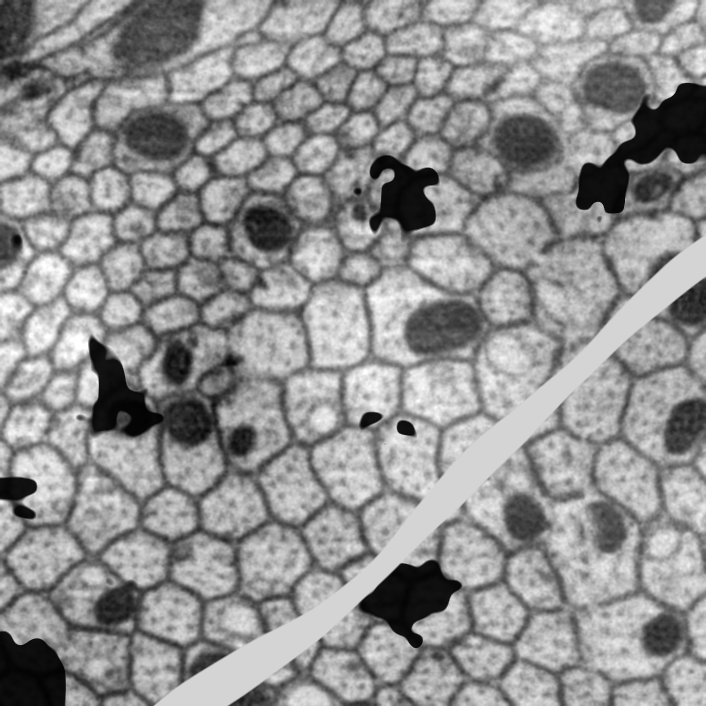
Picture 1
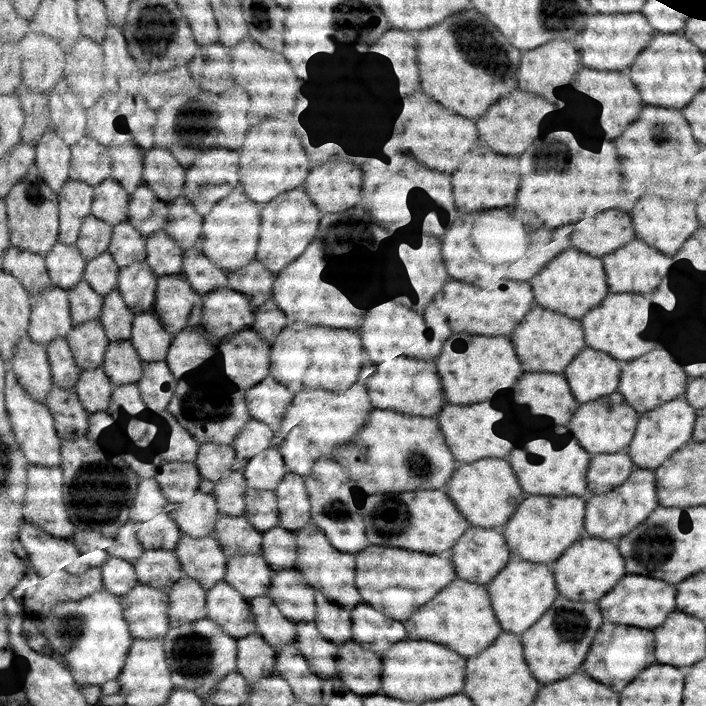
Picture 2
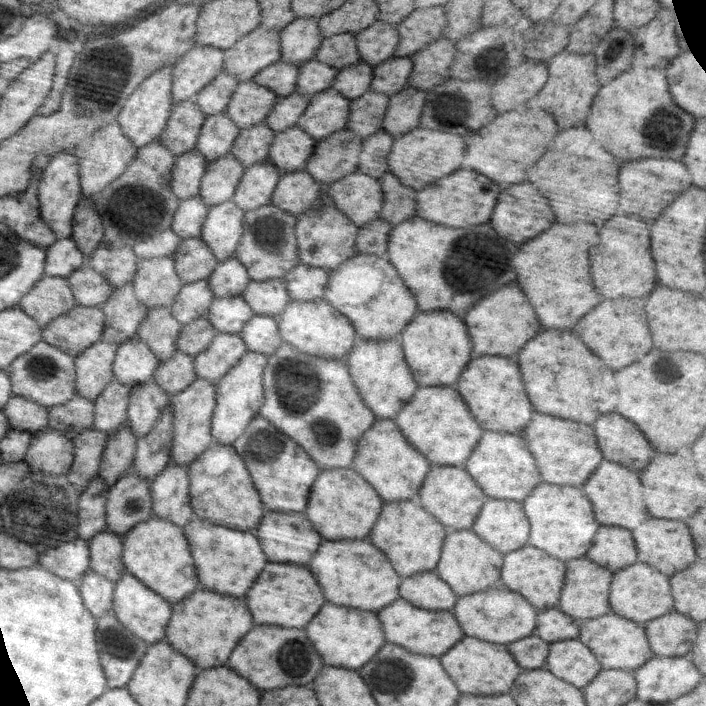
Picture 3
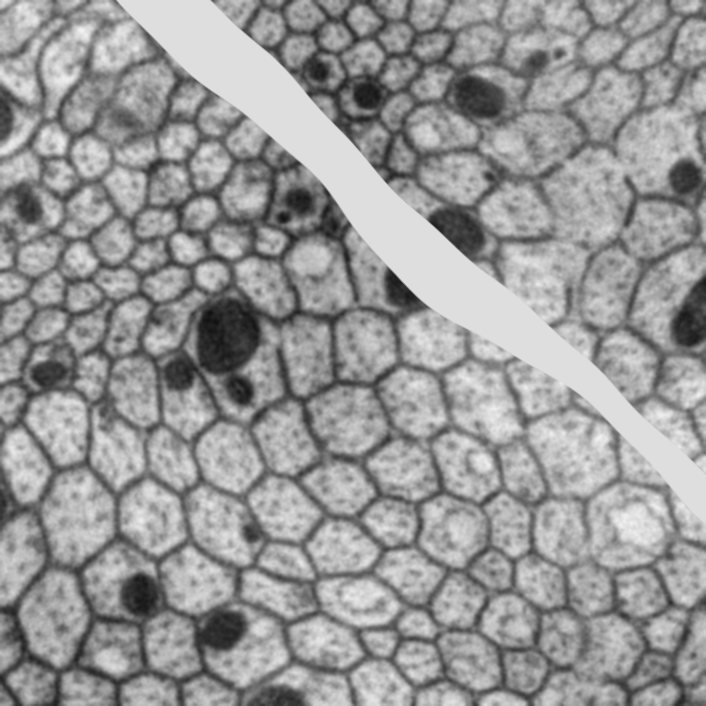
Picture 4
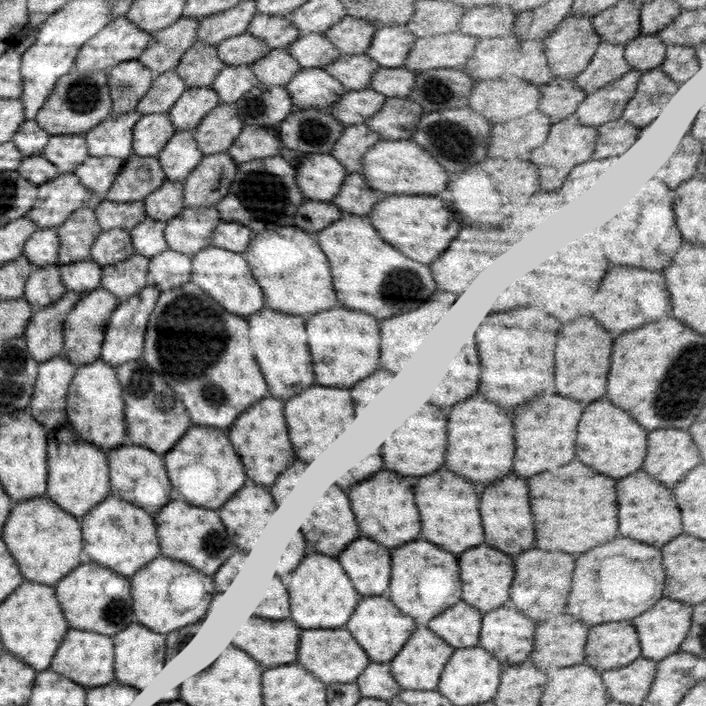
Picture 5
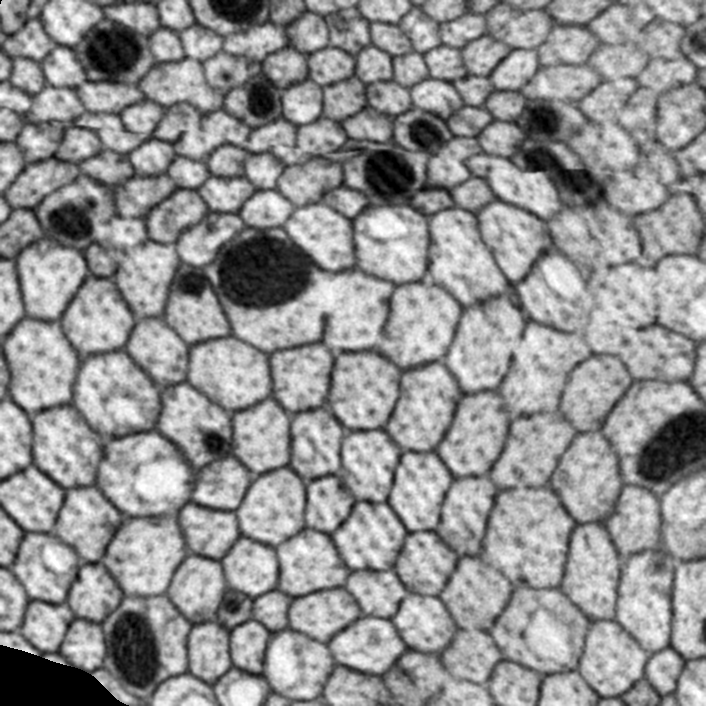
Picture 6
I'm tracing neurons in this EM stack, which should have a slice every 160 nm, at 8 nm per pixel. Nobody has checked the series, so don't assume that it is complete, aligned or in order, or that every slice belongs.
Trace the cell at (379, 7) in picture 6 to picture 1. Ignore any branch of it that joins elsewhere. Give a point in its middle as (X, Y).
(266, 89)

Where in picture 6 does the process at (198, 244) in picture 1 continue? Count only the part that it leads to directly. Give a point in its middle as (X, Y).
(277, 138)

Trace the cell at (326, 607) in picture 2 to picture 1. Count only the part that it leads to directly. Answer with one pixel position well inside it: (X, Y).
(59, 393)

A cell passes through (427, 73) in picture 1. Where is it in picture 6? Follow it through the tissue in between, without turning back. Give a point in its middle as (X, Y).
(515, 70)

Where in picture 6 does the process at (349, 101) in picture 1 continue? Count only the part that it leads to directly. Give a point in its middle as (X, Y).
(442, 63)

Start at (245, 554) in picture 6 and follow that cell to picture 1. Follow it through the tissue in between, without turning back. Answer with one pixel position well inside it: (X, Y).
(343, 672)

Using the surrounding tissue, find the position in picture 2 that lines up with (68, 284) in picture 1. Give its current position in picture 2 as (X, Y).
(250, 598)

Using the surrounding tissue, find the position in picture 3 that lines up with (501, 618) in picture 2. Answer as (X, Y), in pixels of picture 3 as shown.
(250, 600)

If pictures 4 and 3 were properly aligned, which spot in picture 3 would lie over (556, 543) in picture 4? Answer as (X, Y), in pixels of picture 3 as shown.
(673, 493)

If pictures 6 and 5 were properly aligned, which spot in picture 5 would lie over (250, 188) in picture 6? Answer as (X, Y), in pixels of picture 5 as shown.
(148, 253)

